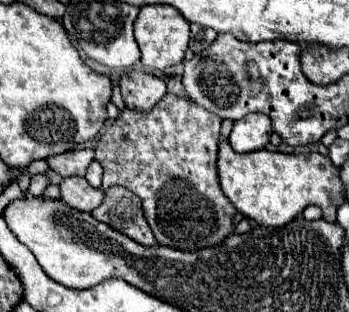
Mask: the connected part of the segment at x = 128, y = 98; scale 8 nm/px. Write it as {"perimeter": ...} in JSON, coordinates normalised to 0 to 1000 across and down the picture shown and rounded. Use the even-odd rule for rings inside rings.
{"perimeter":[[[378,224],[350,237],[344,288],[355,333],[372,353],[424,365],[476,301],[476,269],[436,237],[418,237],[407,224]]]}

